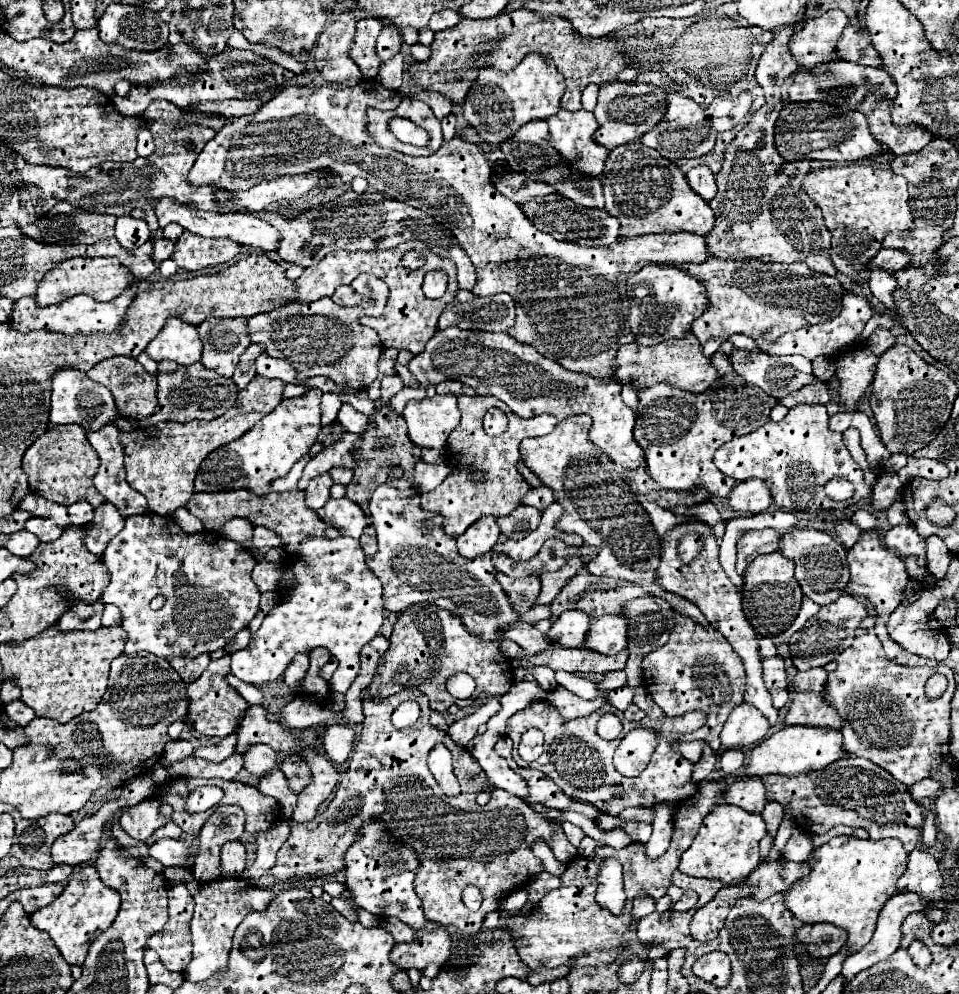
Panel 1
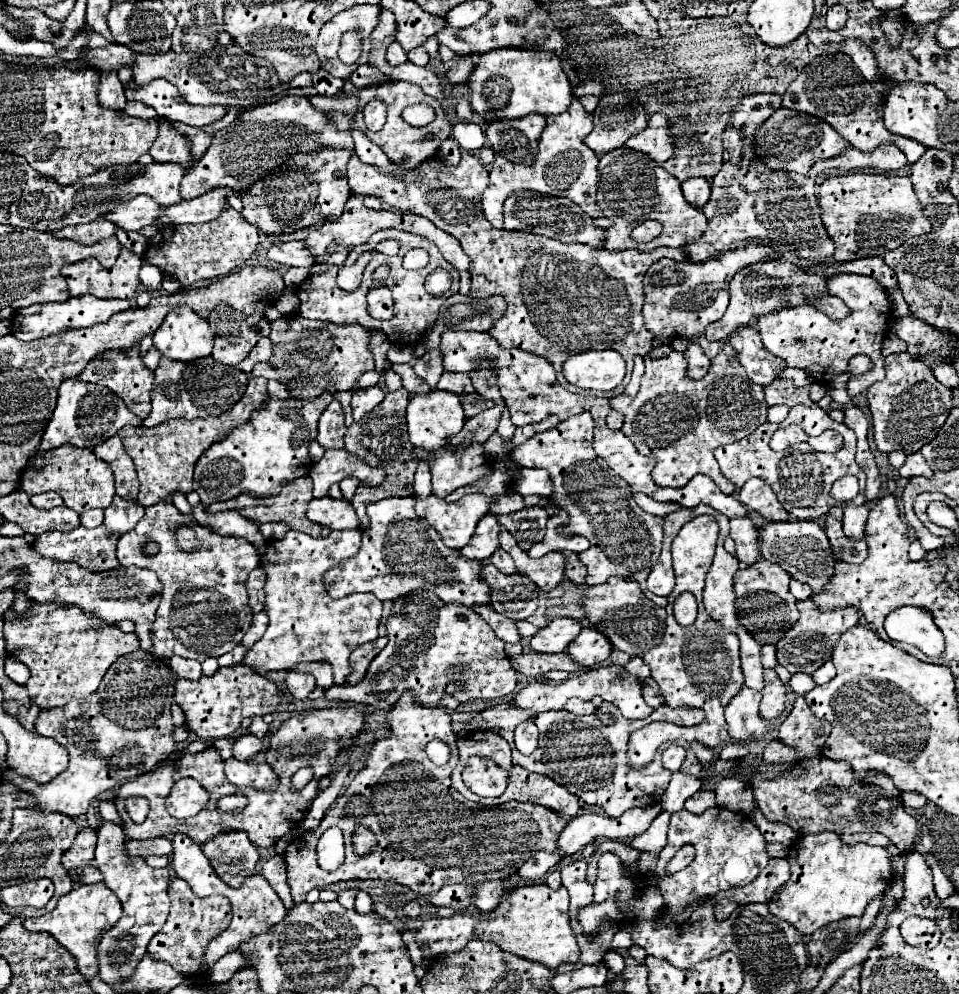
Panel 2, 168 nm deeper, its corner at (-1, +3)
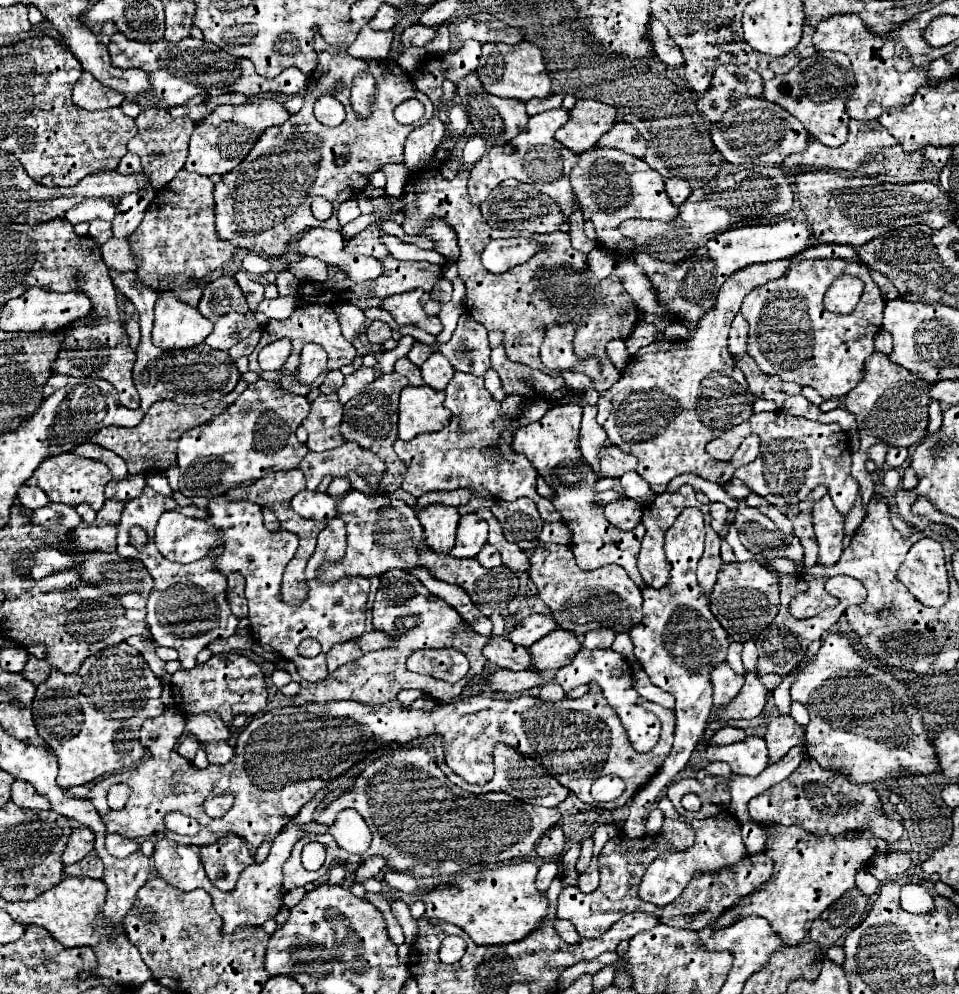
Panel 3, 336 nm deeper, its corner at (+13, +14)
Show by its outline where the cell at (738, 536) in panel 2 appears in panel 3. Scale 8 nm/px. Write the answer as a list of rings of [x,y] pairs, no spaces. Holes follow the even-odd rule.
[[[712,503],[710,505],[710,525],[716,533],[720,533],[728,519],[728,507],[724,503]]]

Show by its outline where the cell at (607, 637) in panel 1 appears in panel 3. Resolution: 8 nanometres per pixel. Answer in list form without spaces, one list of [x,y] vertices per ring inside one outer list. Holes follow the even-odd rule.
[[[556,629],[530,647],[532,667],[540,671],[558,671],[560,667],[572,663],[580,649],[582,641],[574,633]]]

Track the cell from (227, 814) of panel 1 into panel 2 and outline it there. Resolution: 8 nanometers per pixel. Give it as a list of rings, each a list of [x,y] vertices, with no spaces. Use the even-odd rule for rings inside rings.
[[[244,832],[218,834],[202,850],[216,874],[232,888],[240,888],[248,876],[256,874],[258,850]]]

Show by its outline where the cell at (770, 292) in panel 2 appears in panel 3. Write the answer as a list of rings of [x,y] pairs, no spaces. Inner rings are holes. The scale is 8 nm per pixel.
[[[840,277],[836,279],[830,289],[824,295],[824,307],[832,313],[852,313],[860,295],[862,295],[864,283],[856,277]]]

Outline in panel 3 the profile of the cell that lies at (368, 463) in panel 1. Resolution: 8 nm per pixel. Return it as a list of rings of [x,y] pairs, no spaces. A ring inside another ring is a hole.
[[[394,373],[388,375],[380,375],[372,385],[368,395],[356,397],[350,403],[344,405],[344,417],[340,423],[340,435],[344,439],[352,439],[356,441],[362,449],[370,449],[374,451],[384,463],[386,463],[386,471],[384,471],[384,481],[386,481],[386,493],[392,493],[400,487],[402,477],[406,473],[404,463],[398,461],[392,445],[398,439],[398,395],[402,391],[402,387],[408,385],[408,379]]]

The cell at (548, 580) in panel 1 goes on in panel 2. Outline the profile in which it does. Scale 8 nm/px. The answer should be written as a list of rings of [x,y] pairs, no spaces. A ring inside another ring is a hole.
[[[500,528],[500,548],[512,556],[516,570],[528,576],[540,590],[548,592],[562,582],[562,564],[566,562],[564,554],[552,552],[538,560],[532,560],[524,550],[520,550],[518,542],[510,536],[506,528]]]

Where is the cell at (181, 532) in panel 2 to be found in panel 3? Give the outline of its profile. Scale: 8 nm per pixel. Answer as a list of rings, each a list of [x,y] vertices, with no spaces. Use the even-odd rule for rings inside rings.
[[[220,495],[220,497],[210,499],[208,521],[186,517],[186,515],[180,515],[178,511],[168,511],[168,513],[162,513],[156,525],[158,551],[170,561],[178,561],[178,563],[198,561],[218,541],[224,543],[224,553],[216,561],[216,567],[224,575],[232,571],[240,571],[246,579],[246,599],[250,607],[248,617],[250,617],[252,637],[258,643],[266,643],[274,647],[284,659],[292,661],[302,679],[312,681],[312,683],[324,681],[328,675],[326,651],[334,643],[358,639],[364,633],[364,623],[366,623],[366,601],[368,601],[368,591],[370,591],[368,579],[346,577],[332,585],[320,585],[316,581],[316,569],[322,563],[322,559],[330,561],[330,559],[340,559],[344,555],[344,549],[346,549],[344,521],[334,517],[320,531],[316,551],[308,559],[308,565],[306,565],[308,597],[298,605],[290,605],[282,599],[282,573],[298,549],[298,535],[286,529],[268,531],[262,523],[260,507],[256,503],[228,501],[224,495]],[[306,637],[312,637],[322,645],[322,653],[314,659],[302,657],[298,653],[298,645]]]

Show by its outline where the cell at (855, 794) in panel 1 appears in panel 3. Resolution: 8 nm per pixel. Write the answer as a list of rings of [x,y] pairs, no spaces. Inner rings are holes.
[[[804,759],[788,779],[750,799],[748,811],[756,823],[768,821],[780,825],[800,825],[802,829],[808,829],[816,835],[840,835],[848,829],[868,829],[890,843],[898,841],[902,835],[902,825],[880,813],[882,799],[876,789],[870,785],[852,785],[844,781],[842,775],[822,769],[812,759]]]

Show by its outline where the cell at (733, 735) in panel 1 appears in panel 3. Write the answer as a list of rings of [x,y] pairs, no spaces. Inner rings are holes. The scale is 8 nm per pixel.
[[[724,661],[712,671],[712,685],[714,685],[714,707],[722,709],[736,697],[736,693],[740,693],[744,685],[744,677],[734,673]]]

